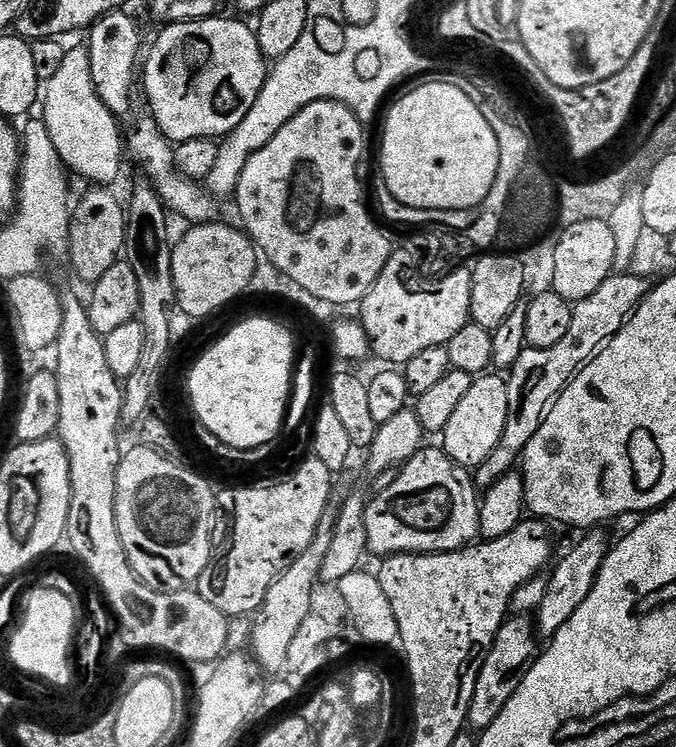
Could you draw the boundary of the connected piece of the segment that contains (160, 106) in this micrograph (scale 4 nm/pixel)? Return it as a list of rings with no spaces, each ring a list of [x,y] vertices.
[[[193,22],[183,25],[182,32],[185,36],[160,36],[156,40],[156,45],[152,48],[152,53],[147,53],[146,59],[142,64],[142,92],[148,95],[148,104],[150,107],[150,115],[156,119],[156,124],[160,127],[164,135],[176,144],[186,142],[190,138],[223,138],[229,136],[238,126],[238,122],[242,122],[242,118],[246,118],[246,114],[250,114],[250,106],[254,106],[254,102],[258,98],[258,94],[262,90],[262,86],[266,82],[270,71],[269,61],[266,59],[264,52],[260,49],[260,39],[256,37],[255,31],[244,24],[212,24],[216,22]]]

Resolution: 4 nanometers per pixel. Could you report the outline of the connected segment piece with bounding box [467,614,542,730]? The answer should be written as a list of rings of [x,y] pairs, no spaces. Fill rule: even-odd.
[[[513,615],[504,621],[478,674],[478,686],[474,688],[474,698],[468,707],[467,723],[471,727],[474,726],[477,730],[489,728],[494,718],[498,718],[498,714],[506,710],[506,702],[514,698],[518,686],[522,686],[526,674],[530,674],[534,662],[540,657],[542,644],[539,642],[541,643],[538,639],[538,624],[531,615]]]

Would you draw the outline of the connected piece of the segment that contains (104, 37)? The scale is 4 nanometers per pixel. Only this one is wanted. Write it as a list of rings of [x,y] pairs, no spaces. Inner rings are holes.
[[[117,10],[107,12],[101,20],[96,21],[90,29],[92,37],[86,41],[89,52],[92,55],[92,73],[100,97],[106,102],[109,109],[115,112],[117,117],[125,118],[132,112],[132,99],[138,96],[138,69],[142,64],[142,52],[140,56],[140,28],[132,16],[127,16],[127,11]]]

